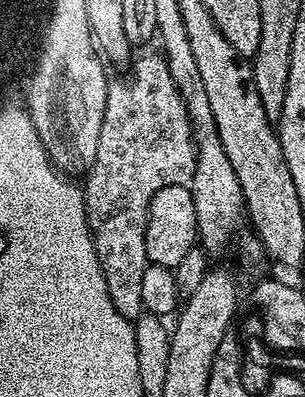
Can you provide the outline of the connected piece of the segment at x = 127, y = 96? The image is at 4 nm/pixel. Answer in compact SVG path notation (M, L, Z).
M159 54L137 60L130 65L131 77L128 80L112 79L108 83L101 134L97 137L97 156L93 158L93 166L85 173L81 184L87 225L93 238L97 262L103 271L105 286L109 286L109 298L113 298L113 306L117 306L117 314L132 322L145 312L141 302L141 281L149 263L145 254L145 234L153 194L165 186L190 185L195 166L195 142L189 114L170 77L166 60Z

